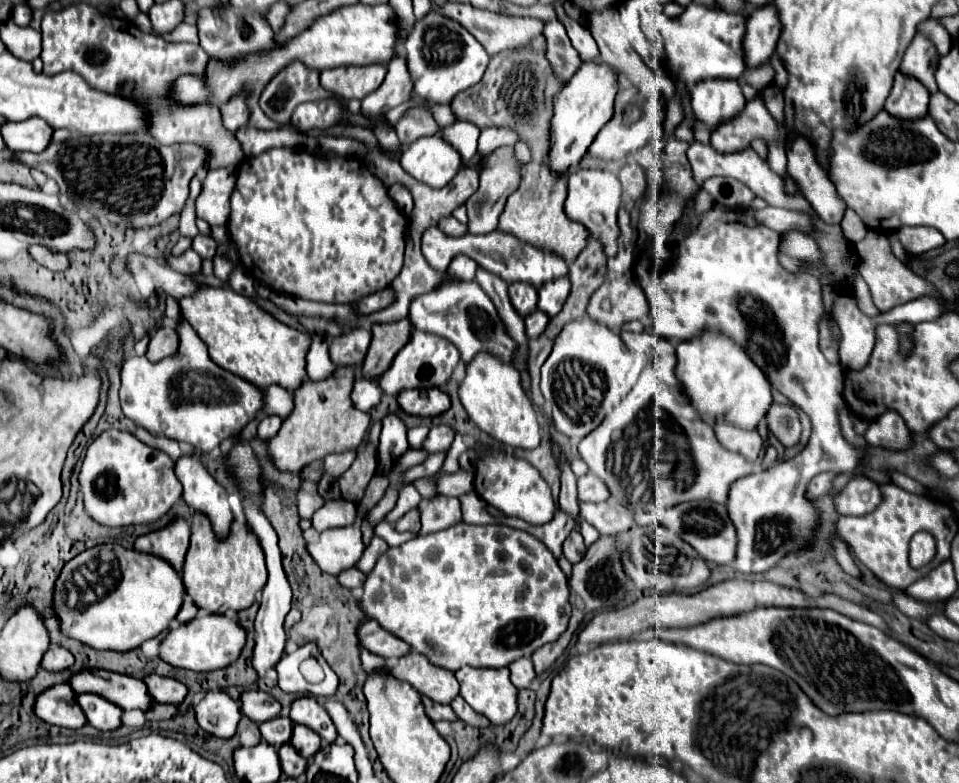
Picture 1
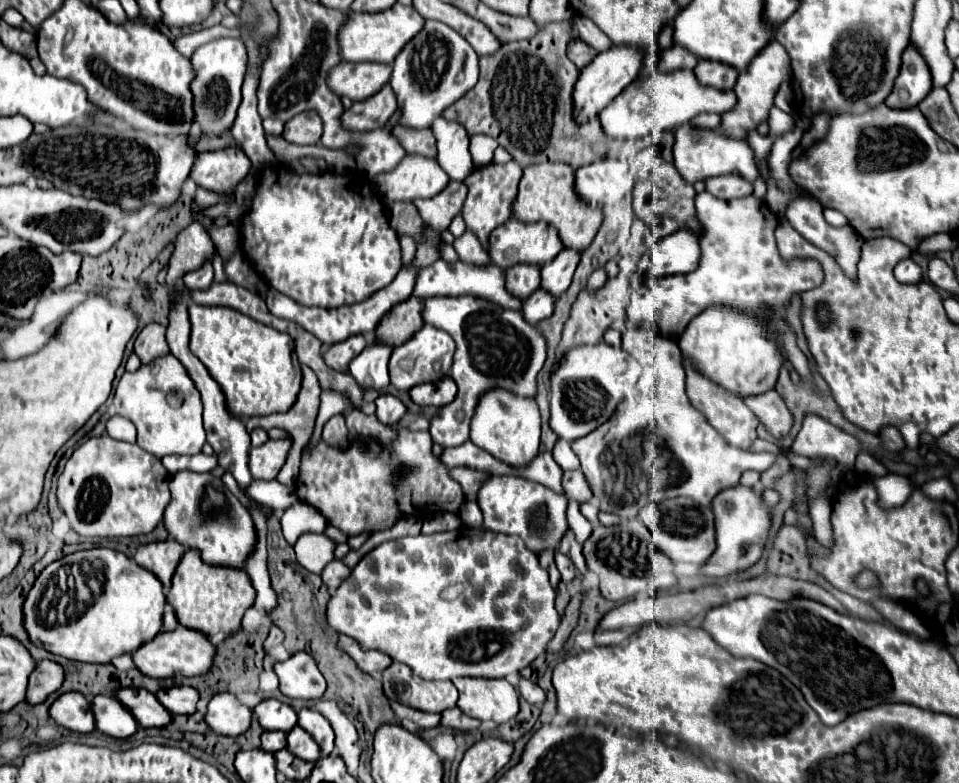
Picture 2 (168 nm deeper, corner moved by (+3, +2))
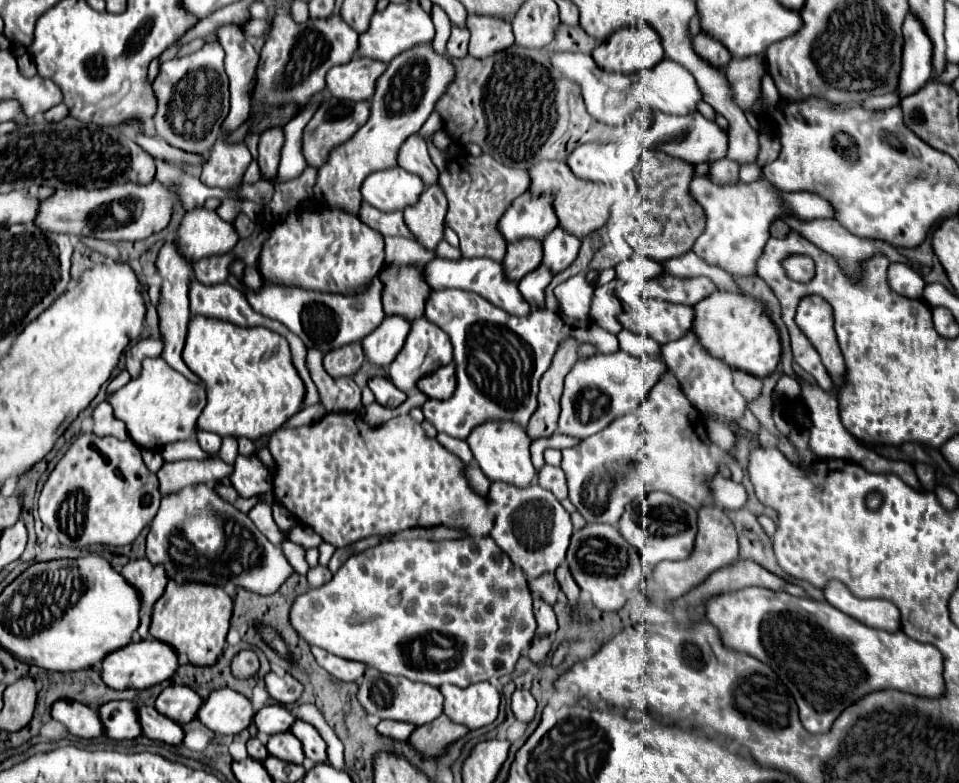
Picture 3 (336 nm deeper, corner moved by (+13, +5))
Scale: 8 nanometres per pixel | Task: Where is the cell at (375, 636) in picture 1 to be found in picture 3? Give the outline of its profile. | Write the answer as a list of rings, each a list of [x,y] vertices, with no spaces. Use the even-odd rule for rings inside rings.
[[[312,647],[310,649],[316,663],[326,669],[332,677],[340,679],[340,681],[356,681],[358,677],[364,675],[364,669],[366,665],[364,663],[354,663],[354,661],[348,661],[348,659],[338,659],[336,655],[328,655],[328,651],[322,651],[320,647]]]

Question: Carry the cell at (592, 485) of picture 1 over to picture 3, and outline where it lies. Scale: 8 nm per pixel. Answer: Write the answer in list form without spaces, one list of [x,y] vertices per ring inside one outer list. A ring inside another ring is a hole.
[[[544,465],[538,471],[538,485],[552,491],[554,497],[558,501],[568,497],[568,487],[566,487],[566,477],[562,475],[560,467],[552,467],[552,465]]]

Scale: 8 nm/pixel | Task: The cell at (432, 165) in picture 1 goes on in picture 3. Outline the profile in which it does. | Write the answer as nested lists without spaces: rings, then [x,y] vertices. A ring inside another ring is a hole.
[[[392,167],[390,171],[376,171],[374,175],[368,175],[362,183],[364,201],[378,211],[404,211],[408,205],[414,205],[422,193],[422,181],[416,175],[410,175],[408,171],[402,171],[402,167]]]

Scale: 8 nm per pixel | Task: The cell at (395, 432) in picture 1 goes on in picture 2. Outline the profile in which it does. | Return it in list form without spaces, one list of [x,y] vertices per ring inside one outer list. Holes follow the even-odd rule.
[[[380,394],[376,398],[376,418],[382,424],[388,424],[388,426],[398,424],[400,418],[404,416],[404,412],[406,412],[406,408],[404,408],[404,404],[396,396]]]

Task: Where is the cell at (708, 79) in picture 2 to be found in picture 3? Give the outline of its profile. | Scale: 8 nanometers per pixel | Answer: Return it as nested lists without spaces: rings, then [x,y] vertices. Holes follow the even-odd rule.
[[[704,31],[694,37],[694,51],[702,59],[706,59],[708,63],[712,63],[714,67],[720,67],[720,69],[724,69],[732,59],[730,51],[718,39],[714,39],[712,35],[708,35]]]

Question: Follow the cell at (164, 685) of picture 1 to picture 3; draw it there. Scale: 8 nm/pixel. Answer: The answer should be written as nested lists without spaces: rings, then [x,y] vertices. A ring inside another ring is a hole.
[[[168,687],[156,699],[156,711],[178,725],[186,725],[196,719],[202,707],[202,697],[198,697],[190,687]]]

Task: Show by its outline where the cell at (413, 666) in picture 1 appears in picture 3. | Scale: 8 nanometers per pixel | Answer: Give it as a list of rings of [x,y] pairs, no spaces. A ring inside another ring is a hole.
[[[366,669],[358,683],[358,701],[362,709],[374,719],[392,719],[392,721],[406,721],[412,725],[426,725],[442,715],[442,693],[426,683],[414,683],[406,677],[382,675],[380,671]]]

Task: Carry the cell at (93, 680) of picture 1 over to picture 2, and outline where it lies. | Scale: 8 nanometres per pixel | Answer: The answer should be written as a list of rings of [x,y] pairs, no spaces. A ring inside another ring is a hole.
[[[118,688],[116,698],[120,698],[120,702],[144,728],[166,726],[170,722],[170,712],[156,700],[152,692],[144,688]]]

